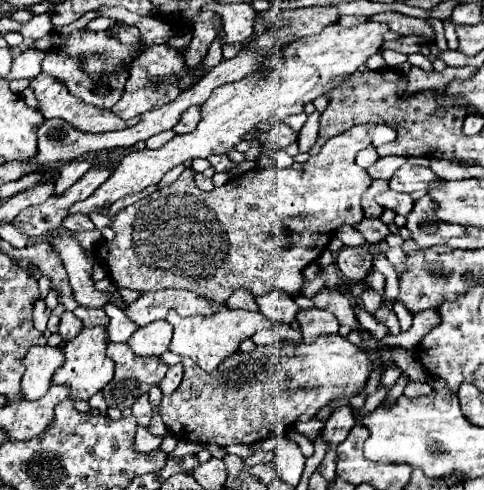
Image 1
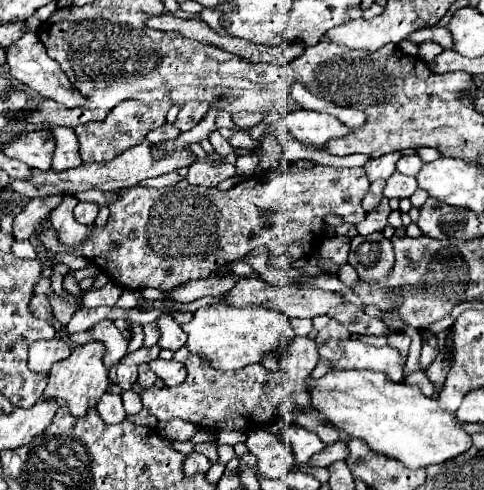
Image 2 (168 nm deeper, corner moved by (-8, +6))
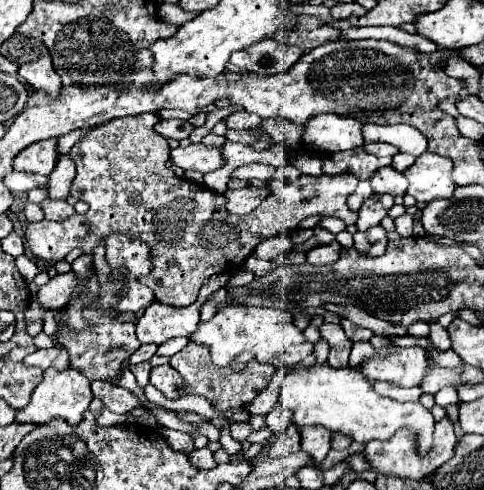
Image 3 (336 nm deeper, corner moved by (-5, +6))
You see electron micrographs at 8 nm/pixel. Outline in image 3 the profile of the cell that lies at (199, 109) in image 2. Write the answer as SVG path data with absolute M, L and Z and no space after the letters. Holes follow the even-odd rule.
M171 118L171 120L161 120L155 130L165 136L165 138L175 138L175 140L183 140L189 138L189 134L193 132L193 124L189 120L181 120L181 118Z

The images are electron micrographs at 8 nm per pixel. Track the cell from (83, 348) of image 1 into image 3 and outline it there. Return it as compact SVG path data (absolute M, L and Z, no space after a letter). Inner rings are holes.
M49 368L43 372L43 380L39 382L39 386L35 388L31 402L27 408L17 412L19 422L33 422L33 424L45 424L53 418L63 418L69 424L79 424L83 418L83 412L89 408L93 400L93 392L91 392L91 382L77 370L77 368L67 368L57 372L55 368Z

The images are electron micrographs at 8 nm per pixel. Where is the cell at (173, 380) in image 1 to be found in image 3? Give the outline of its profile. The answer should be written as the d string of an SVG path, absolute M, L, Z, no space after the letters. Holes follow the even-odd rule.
M165 364L165 366L157 366L157 368L151 370L151 384L159 392L163 392L169 400L173 400L173 398L177 398L183 380L171 364Z

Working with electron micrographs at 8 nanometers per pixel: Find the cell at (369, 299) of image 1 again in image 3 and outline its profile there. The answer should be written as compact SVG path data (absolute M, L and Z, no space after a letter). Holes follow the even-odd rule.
M381 226L369 228L367 232L355 232L353 240L355 240L353 248L357 250L357 254L363 254L365 258L375 258L385 254L387 232Z

